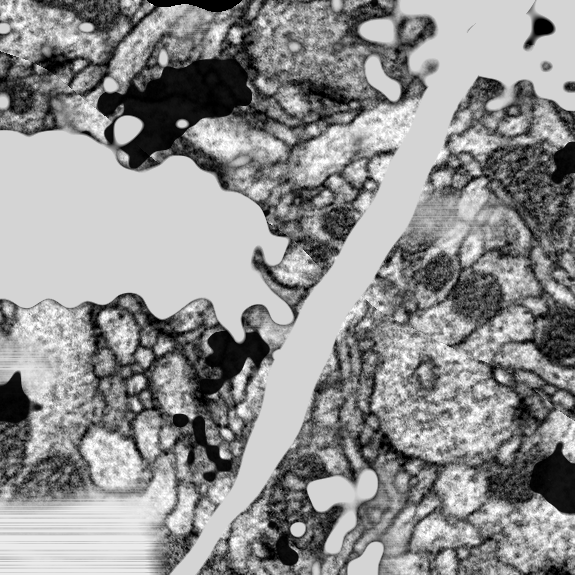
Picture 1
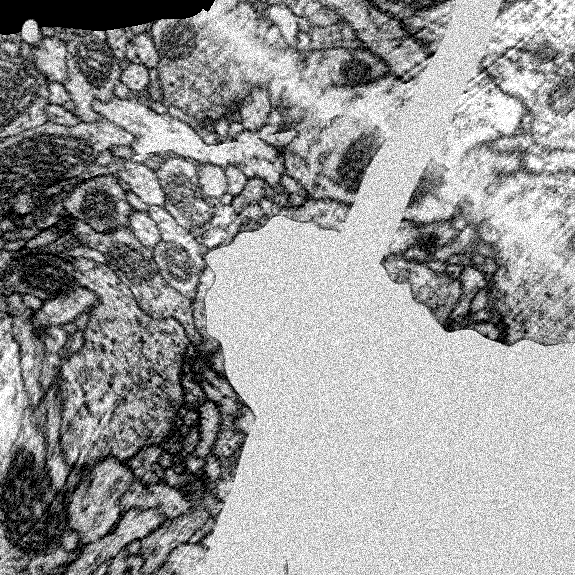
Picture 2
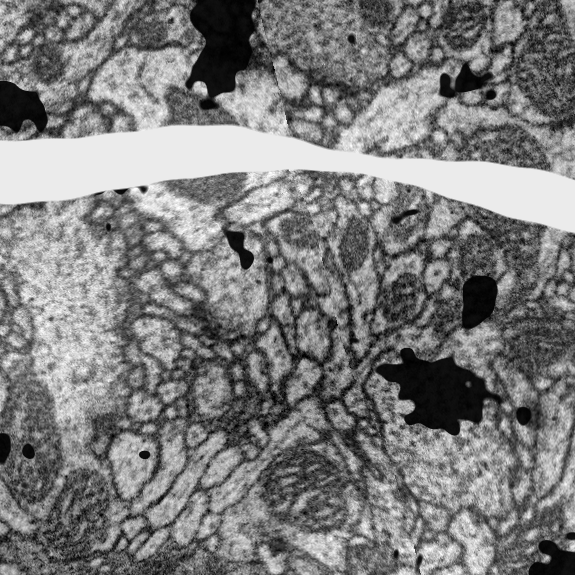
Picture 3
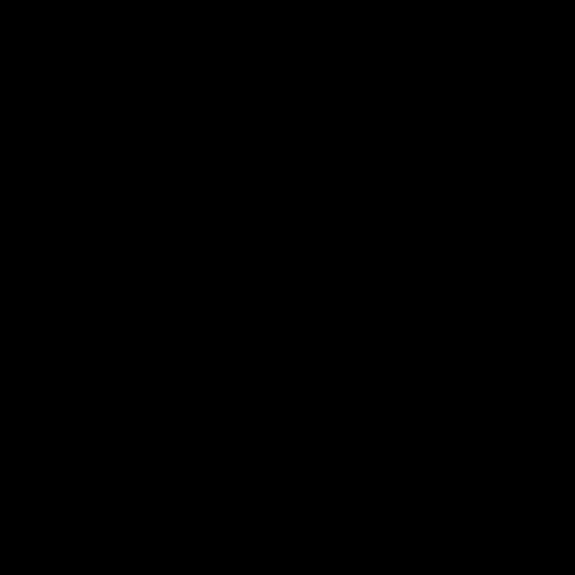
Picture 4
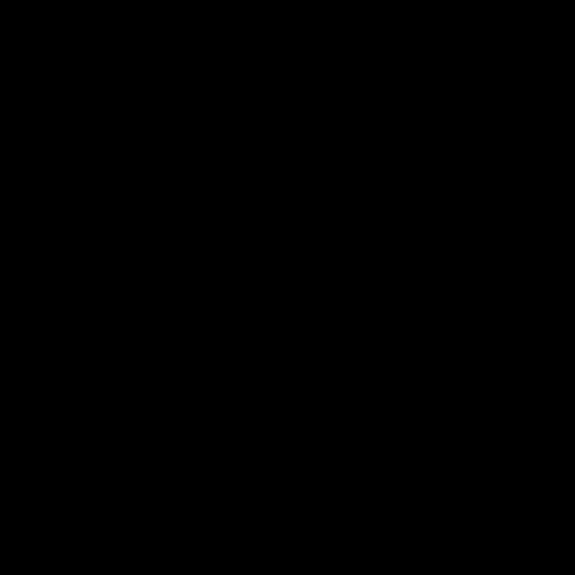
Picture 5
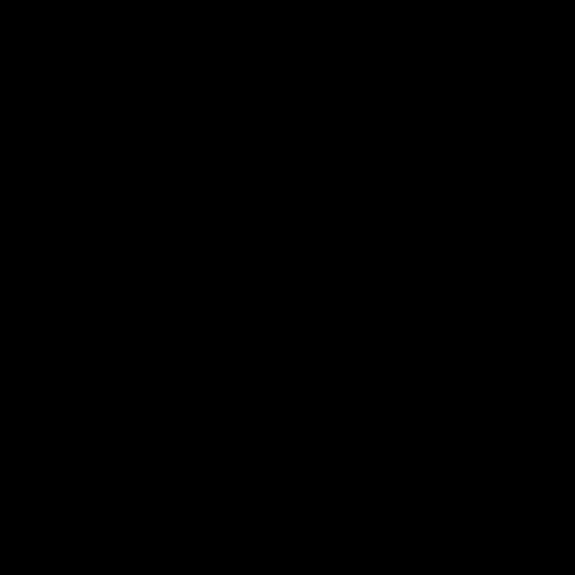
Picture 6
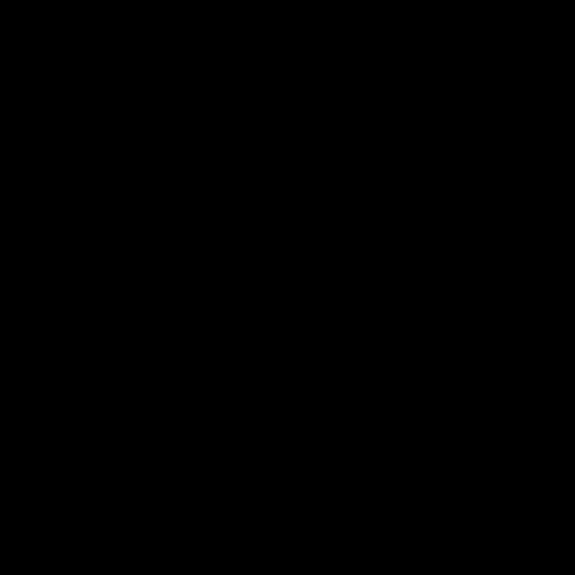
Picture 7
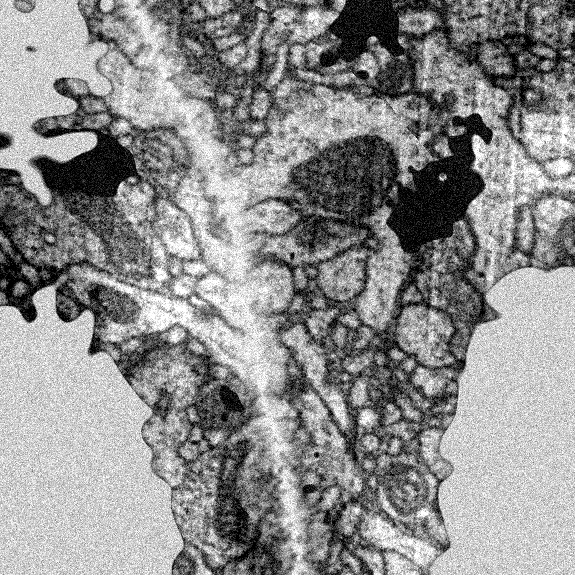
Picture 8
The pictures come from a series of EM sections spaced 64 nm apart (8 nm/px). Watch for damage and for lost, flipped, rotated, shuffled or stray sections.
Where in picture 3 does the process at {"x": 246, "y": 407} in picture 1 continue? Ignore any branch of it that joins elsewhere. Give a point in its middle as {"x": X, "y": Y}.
{"x": 308, "y": 372}

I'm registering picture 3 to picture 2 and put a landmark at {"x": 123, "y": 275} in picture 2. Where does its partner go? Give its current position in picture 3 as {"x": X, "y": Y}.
{"x": 454, "y": 329}

